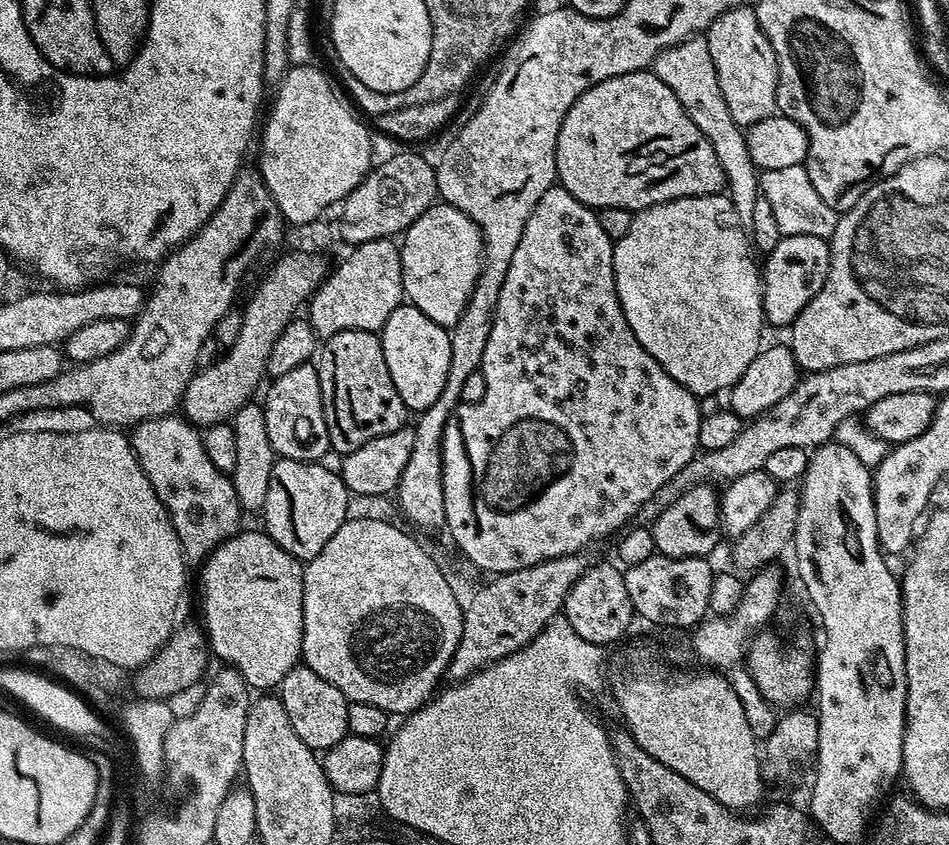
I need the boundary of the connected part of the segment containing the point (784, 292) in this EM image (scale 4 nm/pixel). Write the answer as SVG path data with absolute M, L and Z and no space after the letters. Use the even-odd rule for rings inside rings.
M781 236L778 246L770 250L762 260L764 285L764 319L769 325L791 326L798 314L822 290L832 265L829 241L822 236Z

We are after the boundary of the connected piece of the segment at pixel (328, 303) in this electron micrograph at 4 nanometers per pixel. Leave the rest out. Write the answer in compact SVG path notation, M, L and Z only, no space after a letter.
M395 239L362 242L351 249L352 252L340 265L335 265L328 279L317 288L312 299L306 304L306 319L312 324L317 337L327 338L334 334L342 334L346 330L366 330L379 333L386 326L386 318L394 314L394 310L405 299L402 282L402 262L400 249Z

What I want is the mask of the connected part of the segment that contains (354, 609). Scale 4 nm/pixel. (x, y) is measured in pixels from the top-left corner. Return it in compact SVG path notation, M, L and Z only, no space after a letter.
M368 516L362 517L361 520L349 518L338 530L338 534L334 534L334 538L330 538L330 542L322 546L319 554L304 564L303 663L307 664L310 670L314 670L314 674L326 678L326 682L338 686L338 690L342 690L342 694L351 703L370 702L370 706L378 706L383 712L393 717L400 716L399 718L417 712L433 699L437 691L436 683L439 682L440 675L443 677L447 673L448 663L452 661L452 655L458 646L458 638L462 634L464 621L464 610L461 601L456 601L456 592L452 589L451 582L444 577L444 572L436 565L435 558L411 536L413 535L411 531L408 532L403 532L402 529L395 528L384 520L371 520Z

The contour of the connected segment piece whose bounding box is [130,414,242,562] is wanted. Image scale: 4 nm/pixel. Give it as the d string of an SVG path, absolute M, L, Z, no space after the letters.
M180 414L143 420L131 429L132 449L146 474L154 494L168 508L174 530L189 561L203 562L222 542L241 531L242 509L234 492L232 477L218 470L202 446L202 432Z

